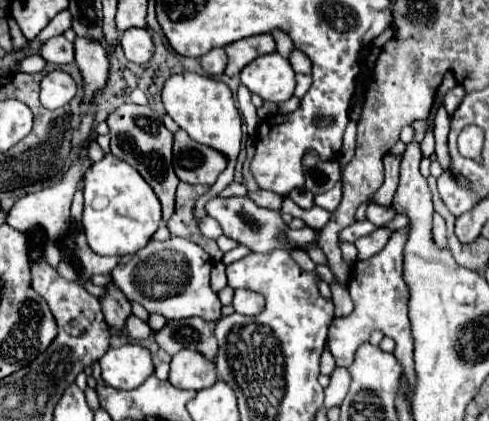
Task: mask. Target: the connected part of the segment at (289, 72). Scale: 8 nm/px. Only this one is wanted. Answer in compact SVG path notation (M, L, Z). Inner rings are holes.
M279 52L263 54L241 70L241 82L263 100L283 102L293 96L295 72Z

